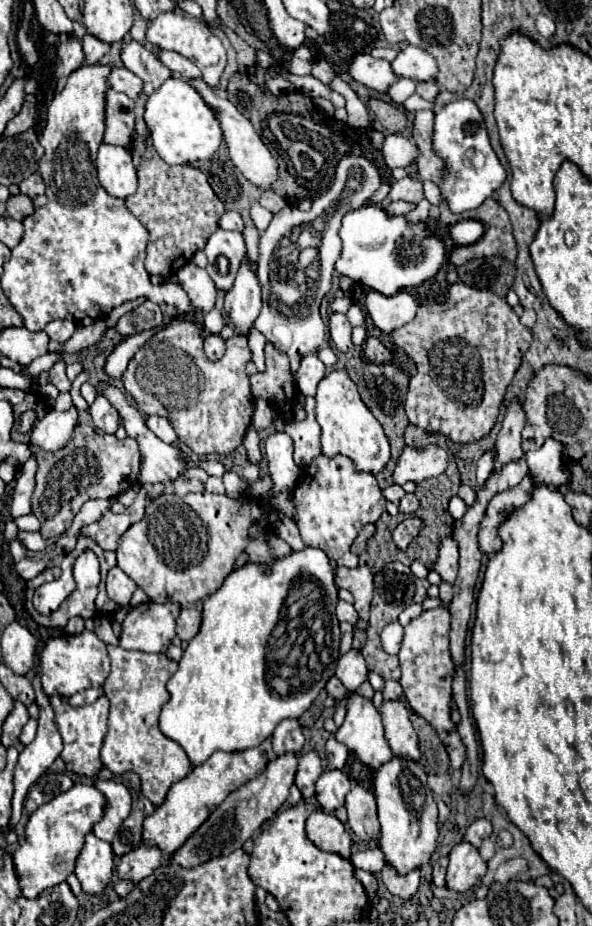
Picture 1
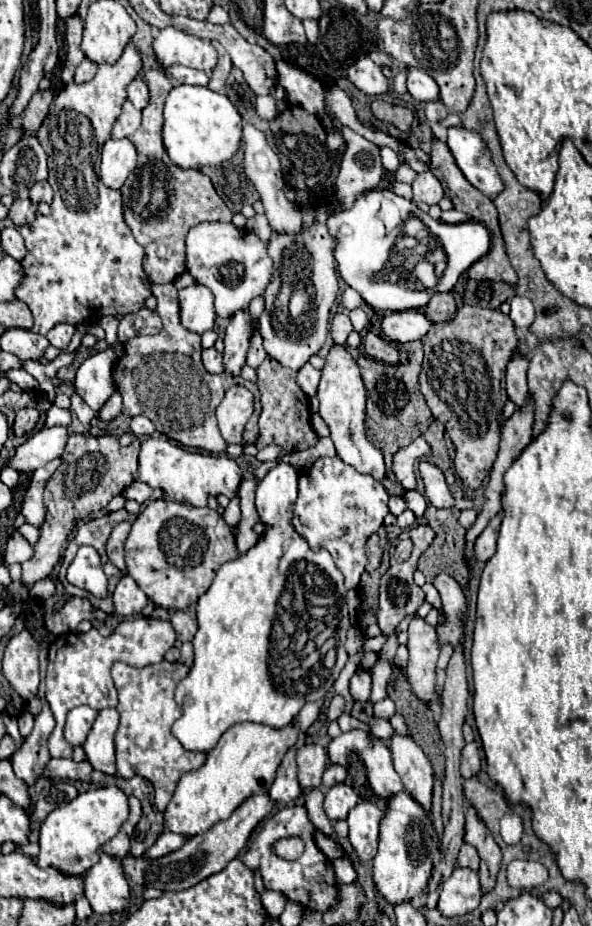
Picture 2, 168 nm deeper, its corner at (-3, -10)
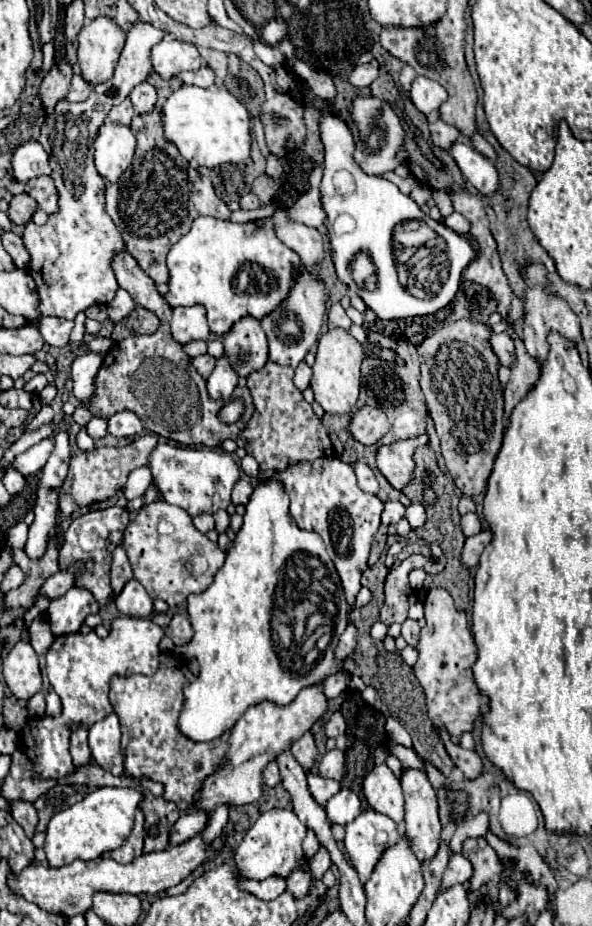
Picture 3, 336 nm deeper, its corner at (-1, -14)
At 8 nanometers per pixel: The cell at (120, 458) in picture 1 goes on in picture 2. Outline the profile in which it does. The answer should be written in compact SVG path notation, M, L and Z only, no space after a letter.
M74 433L68 437L66 451L62 453L62 465L56 469L44 491L46 521L40 527L40 539L34 545L34 555L22 563L22 583L28 587L44 577L50 577L60 561L64 543L74 531L74 523L92 513L98 513L108 501L124 491L134 479L138 479L138 451L142 439L134 439L128 447L118 443L118 437L86 437Z

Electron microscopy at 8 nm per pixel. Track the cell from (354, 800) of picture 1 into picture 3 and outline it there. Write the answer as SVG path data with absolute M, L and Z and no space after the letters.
M374 809L362 811L352 823L346 825L344 847L362 883L366 883L372 875L372 869L384 849L394 845L398 837L398 825Z

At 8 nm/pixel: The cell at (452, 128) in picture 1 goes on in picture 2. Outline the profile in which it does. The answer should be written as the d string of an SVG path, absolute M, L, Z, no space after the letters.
M450 127L448 147L464 177L478 191L482 191L488 197L494 197L504 189L498 169L492 163L490 149L486 147L486 143L480 139L478 133L464 127Z

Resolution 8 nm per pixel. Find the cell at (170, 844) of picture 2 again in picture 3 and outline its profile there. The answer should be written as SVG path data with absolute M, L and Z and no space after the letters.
M188 811L184 813L172 827L170 831L170 845L180 845L196 835L200 835L204 831L208 823L208 815L206 813L194 813L194 811Z

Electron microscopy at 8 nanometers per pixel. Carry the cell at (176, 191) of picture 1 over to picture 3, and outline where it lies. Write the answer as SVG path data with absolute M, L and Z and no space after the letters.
M158 107L134 117L130 129L138 141L136 153L124 175L106 187L106 213L120 229L130 255L138 261L146 275L150 275L156 283L168 283L170 275L166 255L180 235L188 233L192 221L200 215L210 215L224 221L230 219L230 209L222 199L216 197L210 179L192 169L178 149L166 143Z

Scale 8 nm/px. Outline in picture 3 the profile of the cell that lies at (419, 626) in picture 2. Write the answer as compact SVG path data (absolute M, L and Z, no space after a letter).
M406 619L404 625L402 625L402 637L406 639L406 643L410 647L418 647L418 639L420 639L420 625L418 621L412 621L412 619Z

